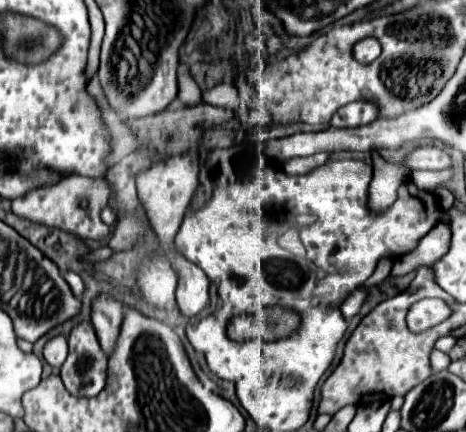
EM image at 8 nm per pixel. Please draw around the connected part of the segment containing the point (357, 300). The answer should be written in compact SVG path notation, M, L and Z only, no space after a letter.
M360 286L360 288L356 288L344 302L342 302L342 306L340 306L340 312L342 312L342 316L346 318L346 320L350 320L352 316L356 316L358 312L360 312L360 308L362 308L362 304L366 302L366 298L368 298L368 290L364 288L364 286Z

